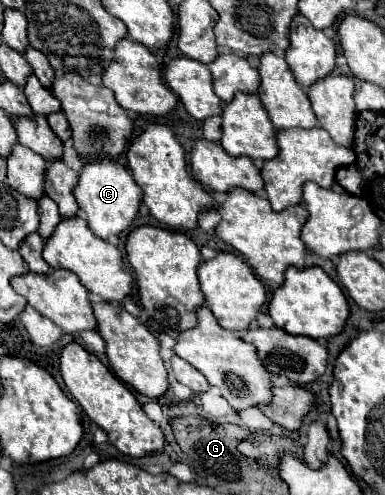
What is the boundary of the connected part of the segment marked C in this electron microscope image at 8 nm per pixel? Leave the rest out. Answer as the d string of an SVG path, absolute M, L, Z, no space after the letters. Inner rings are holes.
M104 158L104 160L92 160L82 166L78 184L74 186L74 196L76 196L80 212L86 218L90 230L98 238L108 238L110 234L118 236L132 224L132 220L138 214L142 190L134 182L128 168L124 168L122 164L118 164L114 160Z

